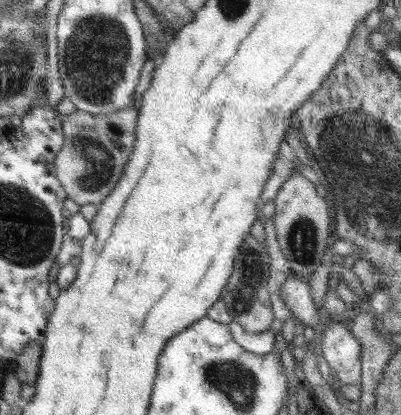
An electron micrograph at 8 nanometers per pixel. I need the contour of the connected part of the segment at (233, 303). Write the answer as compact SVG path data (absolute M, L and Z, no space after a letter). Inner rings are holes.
M250 233L241 244L241 251L235 257L233 274L220 294L233 321L237 321L249 333L261 333L270 330L274 321L271 299L268 291L271 260L267 248Z

